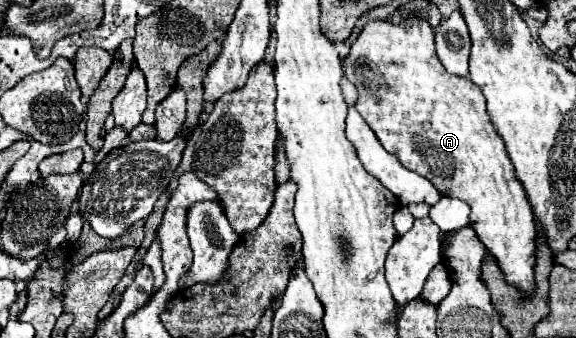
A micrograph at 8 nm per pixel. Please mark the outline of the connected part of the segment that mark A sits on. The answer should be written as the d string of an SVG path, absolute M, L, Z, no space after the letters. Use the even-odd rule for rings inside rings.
M412 17L410 21L398 25L386 19L368 21L362 27L358 39L352 43L348 57L342 59L342 69L358 89L358 101L354 107L376 133L382 147L418 175L426 179L432 177L430 183L442 195L466 201L472 209L470 227L476 231L484 247L488 247L488 251L496 257L500 269L506 275L506 281L516 285L526 295L532 293L536 237L532 207L526 199L522 183L514 175L514 165L508 157L506 145L486 115L480 87L476 87L468 77L454 77L446 73L436 55L434 29L428 25L428 21L420 17Z

